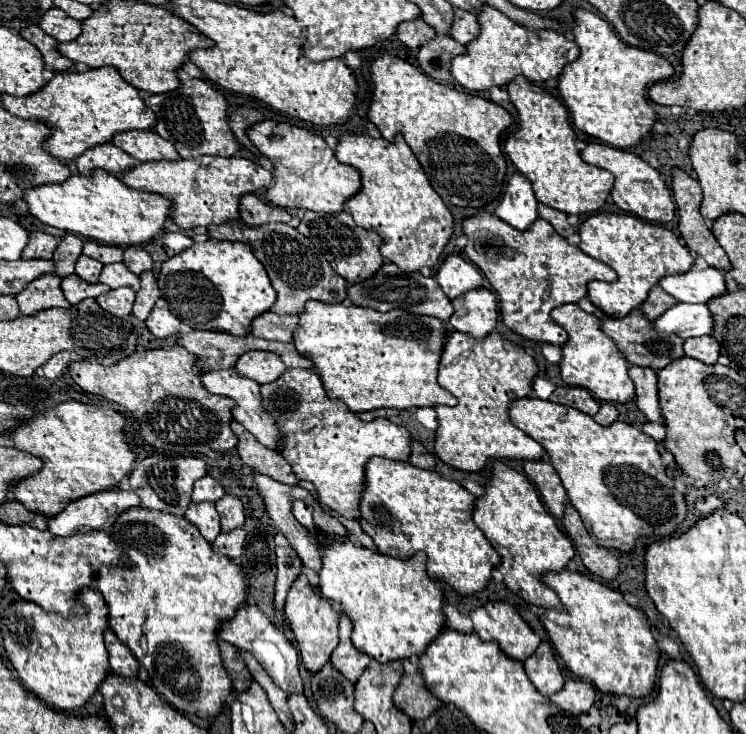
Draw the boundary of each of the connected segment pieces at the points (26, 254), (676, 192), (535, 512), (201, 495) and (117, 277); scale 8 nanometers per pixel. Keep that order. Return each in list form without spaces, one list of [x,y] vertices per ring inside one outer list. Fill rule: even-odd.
[[[33,231],[29,233],[29,243],[23,249],[23,259],[51,259],[55,247],[57,247],[57,239],[49,233],[43,231]]]
[[[675,167],[673,169],[673,197],[675,197],[675,203],[677,203],[677,209],[679,209],[679,233],[681,237],[685,239],[685,243],[689,245],[689,249],[693,249],[697,255],[701,255],[711,267],[717,267],[717,269],[729,269],[729,259],[727,259],[727,253],[723,251],[723,247],[717,243],[715,235],[711,233],[709,229],[709,223],[703,219],[701,211],[699,211],[699,205],[701,205],[701,187],[699,183],[687,175],[683,169]]]
[[[495,461],[483,489],[483,495],[477,497],[473,505],[473,521],[501,555],[497,569],[501,571],[505,585],[521,599],[539,607],[561,607],[557,595],[545,587],[539,577],[543,571],[561,571],[567,561],[573,559],[575,551],[569,537],[557,527],[553,515],[539,499],[535,485],[525,475]]]
[[[205,475],[203,479],[199,479],[195,483],[195,487],[193,487],[193,503],[203,503],[203,501],[215,503],[223,495],[225,495],[223,487],[215,479],[211,479],[209,475]]]
[[[111,263],[111,265],[105,265],[103,271],[101,271],[101,277],[99,277],[101,283],[109,285],[111,289],[119,289],[119,287],[131,287],[133,291],[139,289],[139,277],[133,275],[125,263]]]

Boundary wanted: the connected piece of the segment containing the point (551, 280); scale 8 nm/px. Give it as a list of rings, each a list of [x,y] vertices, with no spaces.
[[[481,209],[465,217],[461,227],[467,237],[465,255],[483,271],[497,291],[503,323],[527,339],[563,345],[567,333],[551,319],[551,309],[563,303],[577,303],[587,293],[587,283],[593,279],[617,279],[611,267],[585,255],[579,247],[569,245],[545,219],[537,219],[529,231],[513,231],[513,227],[501,223],[493,213]]]

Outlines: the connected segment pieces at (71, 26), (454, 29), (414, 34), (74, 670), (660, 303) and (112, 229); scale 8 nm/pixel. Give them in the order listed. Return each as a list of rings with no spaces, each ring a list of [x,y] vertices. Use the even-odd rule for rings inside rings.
[[[51,7],[39,21],[39,27],[57,41],[73,41],[81,33],[81,23],[67,17],[65,11]]]
[[[455,9],[455,17],[453,17],[453,25],[451,25],[451,37],[455,37],[461,45],[469,43],[471,39],[475,39],[477,35],[477,21],[473,13]]]
[[[417,17],[417,19],[411,19],[411,21],[405,21],[405,23],[399,23],[397,27],[397,37],[413,51],[417,51],[419,45],[423,45],[425,41],[433,39],[437,33],[433,31],[433,27],[429,27],[423,17]]]
[[[87,587],[77,595],[77,607],[73,607],[73,615],[69,617],[47,613],[27,601],[9,603],[1,613],[3,645],[15,677],[19,677],[23,687],[35,697],[63,711],[73,711],[85,705],[101,685],[101,679],[105,679],[109,671],[107,649],[103,645],[105,629],[107,605],[101,593],[93,587]],[[43,639],[49,643],[47,647],[43,645]]]
[[[653,287],[651,291],[649,291],[649,297],[645,299],[645,303],[641,303],[641,311],[643,311],[643,315],[649,319],[649,321],[653,321],[653,319],[657,319],[665,309],[669,309],[671,305],[675,305],[677,301],[669,295],[669,293],[665,293],[661,287]]]
[[[93,171],[93,175],[71,175],[63,183],[45,183],[41,187],[25,189],[25,203],[29,213],[45,225],[77,233],[109,245],[141,245],[159,235],[169,217],[169,199],[157,193],[137,191],[125,185],[107,171]]]

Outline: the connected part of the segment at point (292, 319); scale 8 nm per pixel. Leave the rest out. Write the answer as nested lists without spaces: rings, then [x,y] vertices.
[[[267,311],[265,315],[253,319],[253,327],[249,327],[249,333],[261,339],[287,343],[293,339],[295,327],[297,327],[297,315],[275,315]]]

